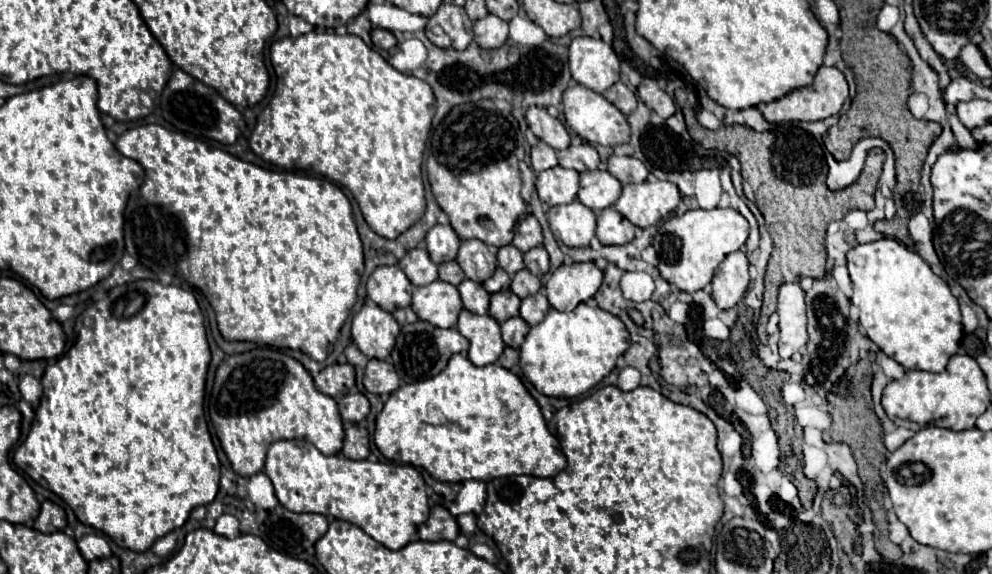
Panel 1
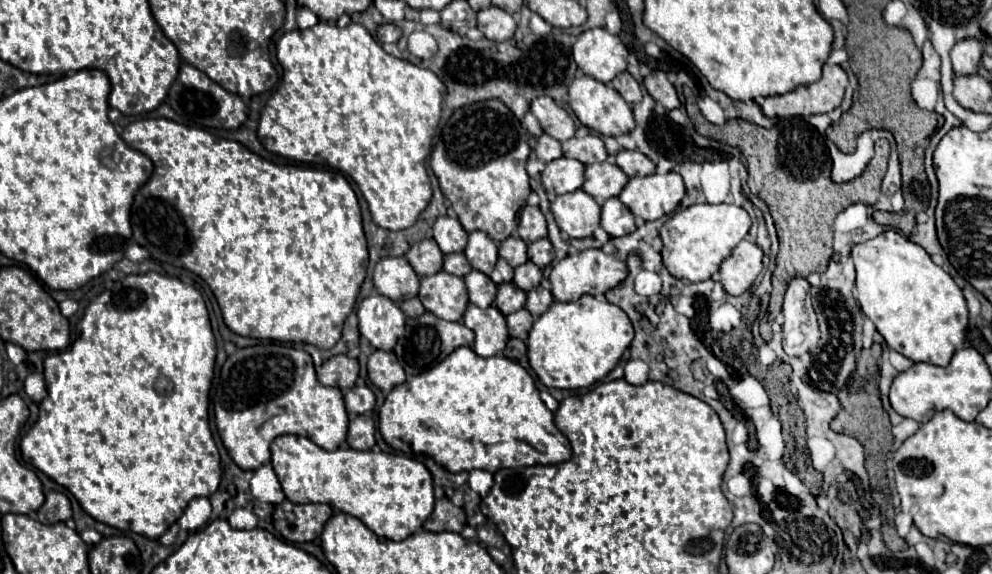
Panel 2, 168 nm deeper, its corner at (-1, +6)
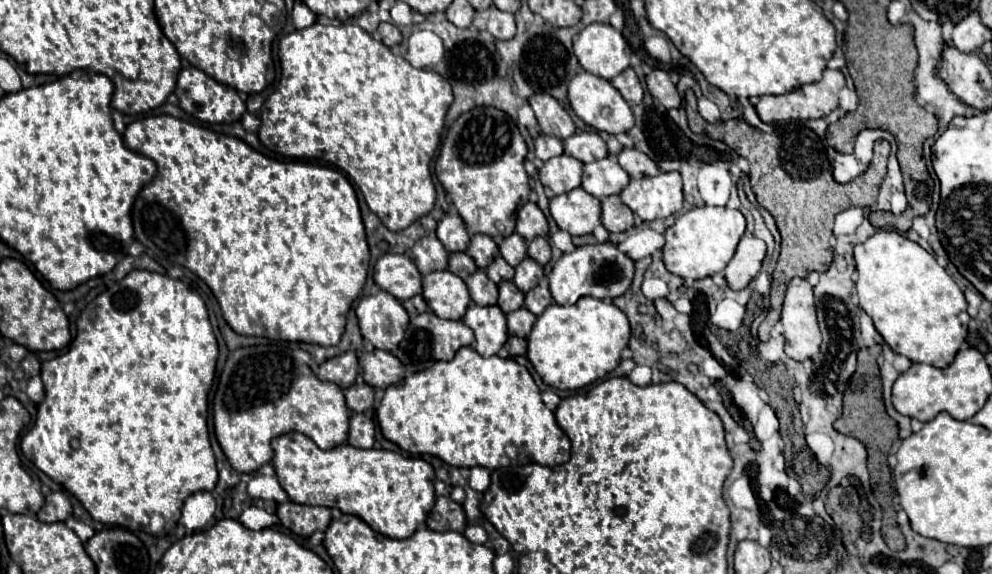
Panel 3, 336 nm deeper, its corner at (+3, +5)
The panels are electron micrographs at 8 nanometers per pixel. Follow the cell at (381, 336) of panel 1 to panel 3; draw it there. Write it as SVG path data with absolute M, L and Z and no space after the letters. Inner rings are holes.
M387 291L363 297L357 307L361 335L377 349L395 351L409 325L409 315L399 299Z

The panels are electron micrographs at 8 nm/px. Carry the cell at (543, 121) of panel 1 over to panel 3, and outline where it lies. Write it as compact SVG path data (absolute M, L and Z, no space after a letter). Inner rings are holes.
M535 93L529 97L529 105L535 111L539 127L545 135L555 135L567 139L575 133L575 123L571 115L559 105L559 101L547 93Z

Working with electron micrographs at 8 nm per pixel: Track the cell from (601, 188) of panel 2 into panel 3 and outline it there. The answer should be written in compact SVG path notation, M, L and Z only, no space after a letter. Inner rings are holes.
M609 157L587 163L583 169L581 187L597 199L609 197L609 195L619 195L627 187L627 183L629 183L627 171Z

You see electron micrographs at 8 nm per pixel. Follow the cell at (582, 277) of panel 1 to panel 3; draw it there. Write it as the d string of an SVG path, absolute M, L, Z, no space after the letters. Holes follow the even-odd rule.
M597 243L597 245L581 245L571 253L563 253L561 259L553 265L549 273L549 289L559 305L573 305L581 297L589 295L595 299L615 299L623 295L633 281L635 261L617 249L613 243Z

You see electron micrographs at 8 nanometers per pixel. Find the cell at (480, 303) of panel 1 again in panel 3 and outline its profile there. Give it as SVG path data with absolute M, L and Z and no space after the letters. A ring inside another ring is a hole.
M477 271L467 279L467 287L471 293L471 299L477 305L495 305L497 303L497 285L485 275L485 271Z

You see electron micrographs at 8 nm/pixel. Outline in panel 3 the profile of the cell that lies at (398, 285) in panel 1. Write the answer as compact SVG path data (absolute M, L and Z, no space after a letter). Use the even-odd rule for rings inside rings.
M387 253L377 259L373 269L375 283L395 295L399 301L411 299L421 293L421 273L407 255Z

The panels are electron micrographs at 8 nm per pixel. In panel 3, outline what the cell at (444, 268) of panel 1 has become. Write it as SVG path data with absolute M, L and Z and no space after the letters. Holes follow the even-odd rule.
M451 253L449 255L449 271L459 275L461 279L467 279L477 271L475 261L467 253Z

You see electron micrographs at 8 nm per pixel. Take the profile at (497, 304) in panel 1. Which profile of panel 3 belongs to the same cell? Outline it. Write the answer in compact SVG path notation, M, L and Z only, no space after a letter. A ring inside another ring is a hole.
M513 281L499 283L499 303L503 313L511 313L515 309L521 309L525 305L525 293L515 287Z

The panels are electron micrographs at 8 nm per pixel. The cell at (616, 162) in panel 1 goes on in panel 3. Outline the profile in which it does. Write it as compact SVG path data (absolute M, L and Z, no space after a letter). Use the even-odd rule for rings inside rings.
M623 149L619 153L619 165L631 175L631 177L647 177L647 175L659 175L659 167L639 149Z

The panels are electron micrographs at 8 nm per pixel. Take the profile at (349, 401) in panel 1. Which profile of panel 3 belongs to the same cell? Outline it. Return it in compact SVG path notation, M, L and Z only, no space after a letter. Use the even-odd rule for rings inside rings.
M355 383L345 391L345 399L347 399L347 407L355 413L363 413L367 409L373 407L375 401L375 391L371 385L367 383Z

